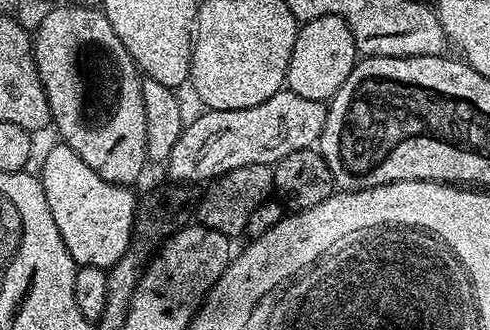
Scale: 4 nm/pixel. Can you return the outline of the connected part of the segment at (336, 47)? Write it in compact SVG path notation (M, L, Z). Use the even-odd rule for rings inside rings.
M324 16L304 21L298 27L295 50L291 50L291 62L287 66L285 82L288 91L299 94L299 98L328 102L341 89L343 82L347 82L358 59L357 43L343 18Z

